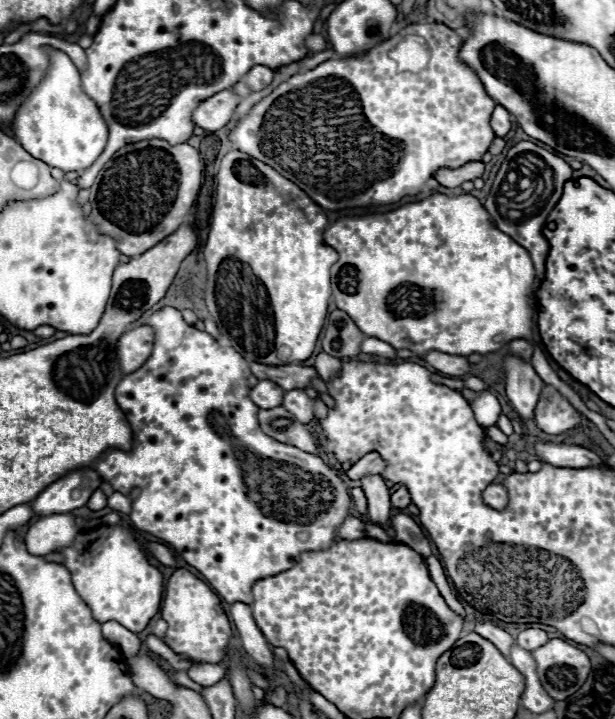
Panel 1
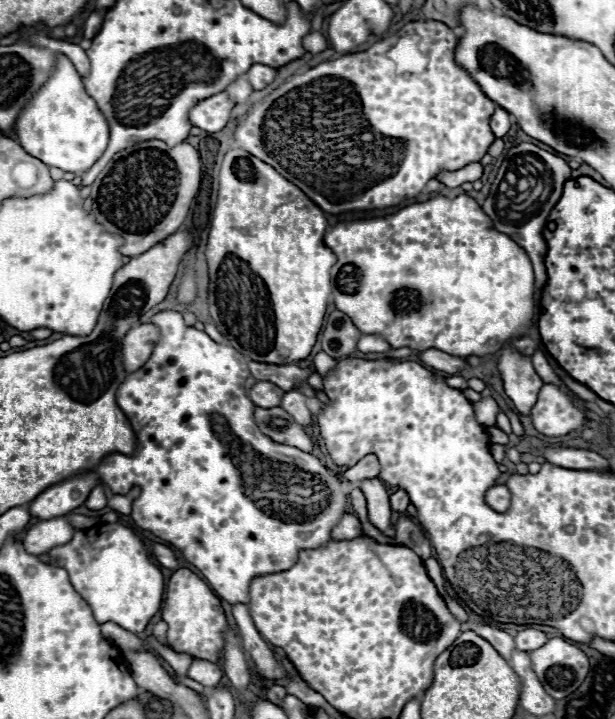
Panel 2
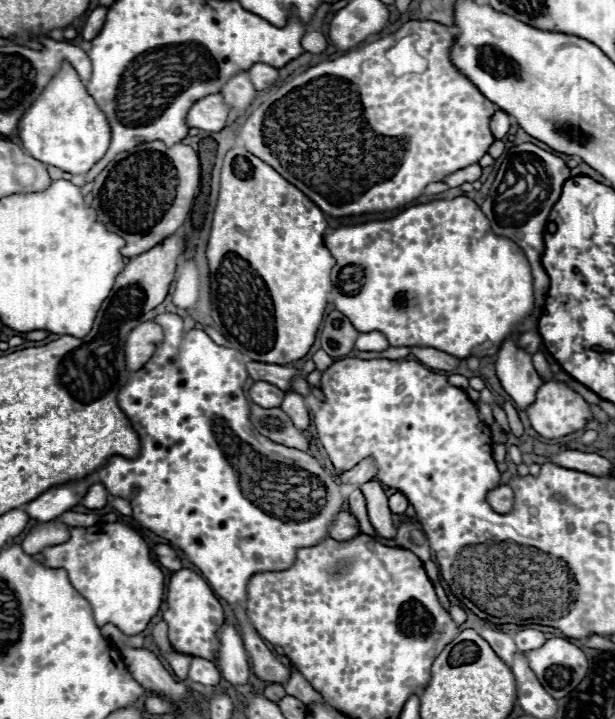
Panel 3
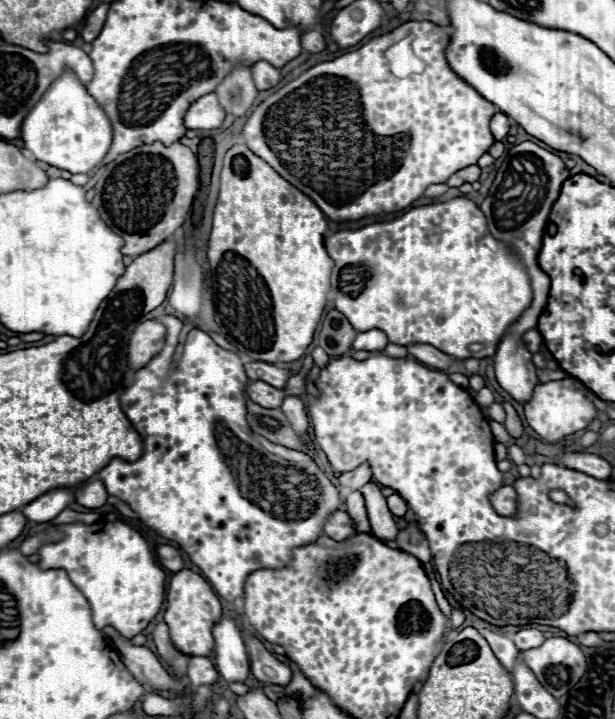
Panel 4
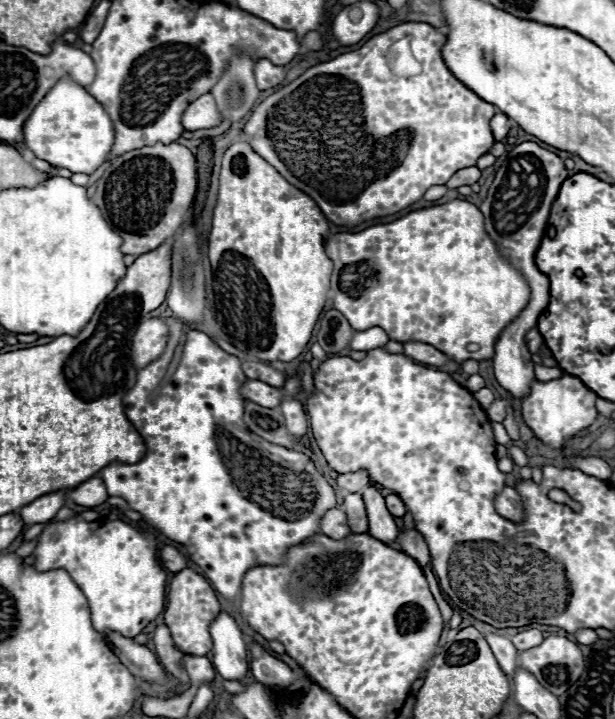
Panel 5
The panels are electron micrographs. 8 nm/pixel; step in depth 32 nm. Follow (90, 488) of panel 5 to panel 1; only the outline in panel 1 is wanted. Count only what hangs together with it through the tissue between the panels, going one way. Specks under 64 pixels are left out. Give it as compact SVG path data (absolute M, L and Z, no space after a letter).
M100 488L94 490L86 506L88 506L90 510L102 510L102 508L106 508L106 496L104 496L104 492L102 492Z

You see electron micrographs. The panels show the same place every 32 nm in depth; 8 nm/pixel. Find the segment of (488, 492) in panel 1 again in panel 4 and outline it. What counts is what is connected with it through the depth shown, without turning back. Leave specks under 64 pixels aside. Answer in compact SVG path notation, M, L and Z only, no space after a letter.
M502 486L500 490L496 490L492 494L492 506L502 516L514 516L518 512L518 502L516 502L514 488L512 486Z

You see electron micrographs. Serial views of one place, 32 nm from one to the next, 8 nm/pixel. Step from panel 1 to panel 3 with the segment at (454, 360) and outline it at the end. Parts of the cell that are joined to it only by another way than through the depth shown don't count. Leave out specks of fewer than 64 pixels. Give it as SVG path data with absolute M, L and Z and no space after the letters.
M414 346L410 348L410 352L424 364L424 366L430 366L434 370L444 370L444 372L452 372L454 366L460 362L458 358L446 354L446 352L440 352L436 348L430 348L430 346Z

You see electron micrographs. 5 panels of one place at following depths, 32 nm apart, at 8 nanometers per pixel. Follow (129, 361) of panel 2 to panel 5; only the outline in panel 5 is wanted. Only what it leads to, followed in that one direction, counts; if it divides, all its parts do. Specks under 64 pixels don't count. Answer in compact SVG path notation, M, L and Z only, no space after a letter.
M162 318L144 320L132 336L132 364L136 368L148 366L164 352L168 344L168 324Z

